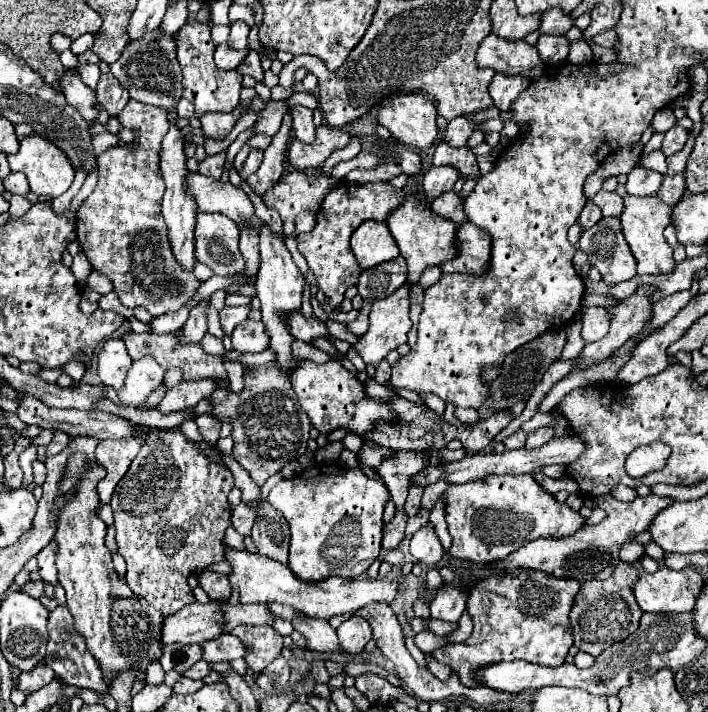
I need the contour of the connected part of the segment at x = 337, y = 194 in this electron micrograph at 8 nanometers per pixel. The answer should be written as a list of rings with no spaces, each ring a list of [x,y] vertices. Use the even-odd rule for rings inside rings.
[[[343,181],[321,201],[321,207],[317,211],[317,225],[309,233],[301,233],[297,237],[301,255],[307,259],[307,265],[315,273],[319,289],[331,299],[333,307],[337,307],[343,301],[343,293],[347,291],[347,287],[357,285],[357,277],[361,273],[361,267],[349,245],[351,233],[359,227],[359,223],[367,219],[387,221],[387,217],[403,203],[403,199],[405,191],[395,189],[389,183],[359,185]]]

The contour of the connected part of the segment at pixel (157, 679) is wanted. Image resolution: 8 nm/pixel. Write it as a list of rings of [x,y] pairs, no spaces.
[[[151,661],[147,665],[147,683],[159,685],[159,683],[163,683],[163,675],[165,675],[165,671],[161,669],[161,663],[159,661]]]

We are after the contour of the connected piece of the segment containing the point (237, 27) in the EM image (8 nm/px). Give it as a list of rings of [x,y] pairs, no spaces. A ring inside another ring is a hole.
[[[233,21],[229,23],[229,39],[227,39],[227,45],[231,49],[247,49],[247,35],[249,35],[249,27],[245,21]]]

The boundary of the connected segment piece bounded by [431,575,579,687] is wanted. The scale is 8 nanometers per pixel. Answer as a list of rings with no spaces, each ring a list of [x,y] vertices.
[[[489,575],[487,579],[477,581],[471,587],[471,593],[467,599],[467,611],[473,619],[471,637],[463,643],[455,643],[455,645],[437,649],[431,655],[437,661],[447,663],[453,671],[457,671],[461,677],[461,683],[467,687],[475,685],[471,683],[471,671],[475,671],[475,667],[481,667],[483,663],[523,659],[523,661],[539,663],[545,667],[559,667],[565,661],[569,647],[573,645],[571,623],[567,615],[571,611],[575,591],[579,591],[579,583],[571,579],[551,579],[549,575]]]

